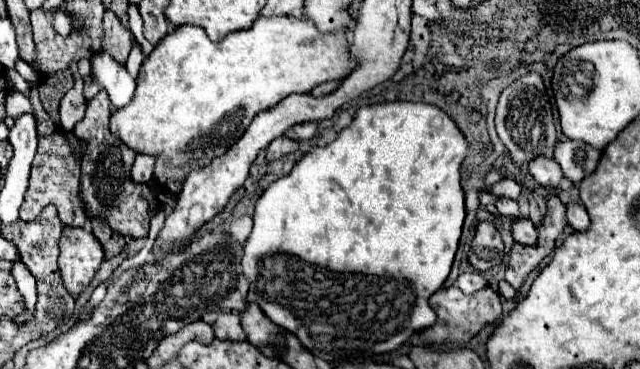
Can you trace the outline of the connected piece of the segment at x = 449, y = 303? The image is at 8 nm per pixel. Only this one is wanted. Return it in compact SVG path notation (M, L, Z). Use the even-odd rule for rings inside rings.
M455 285L447 287L447 289L439 289L437 293L431 295L429 305L437 313L437 325L433 327L437 343L441 343L441 341L453 341L453 343L455 341L469 341L485 325L491 325L497 319L501 319L501 299L499 299L499 293L493 291L491 287L483 287L481 291L477 291L473 295L465 295ZM439 323L441 323L441 327L439 327Z

